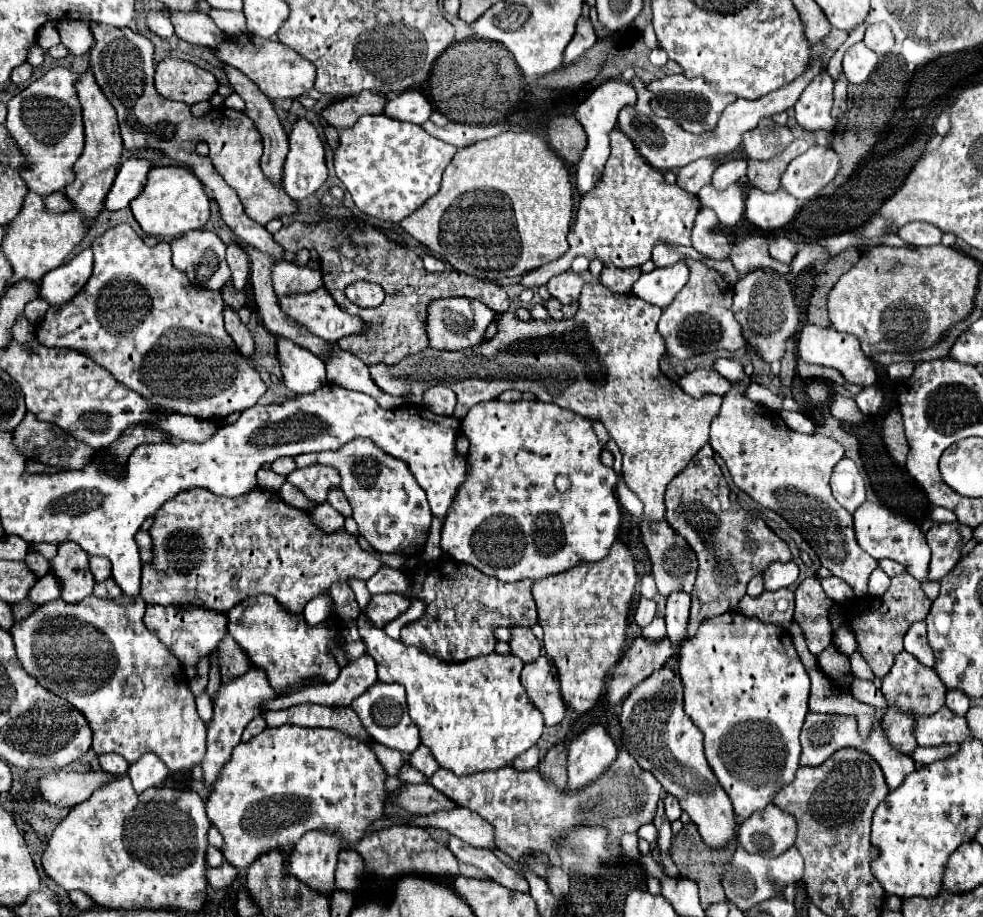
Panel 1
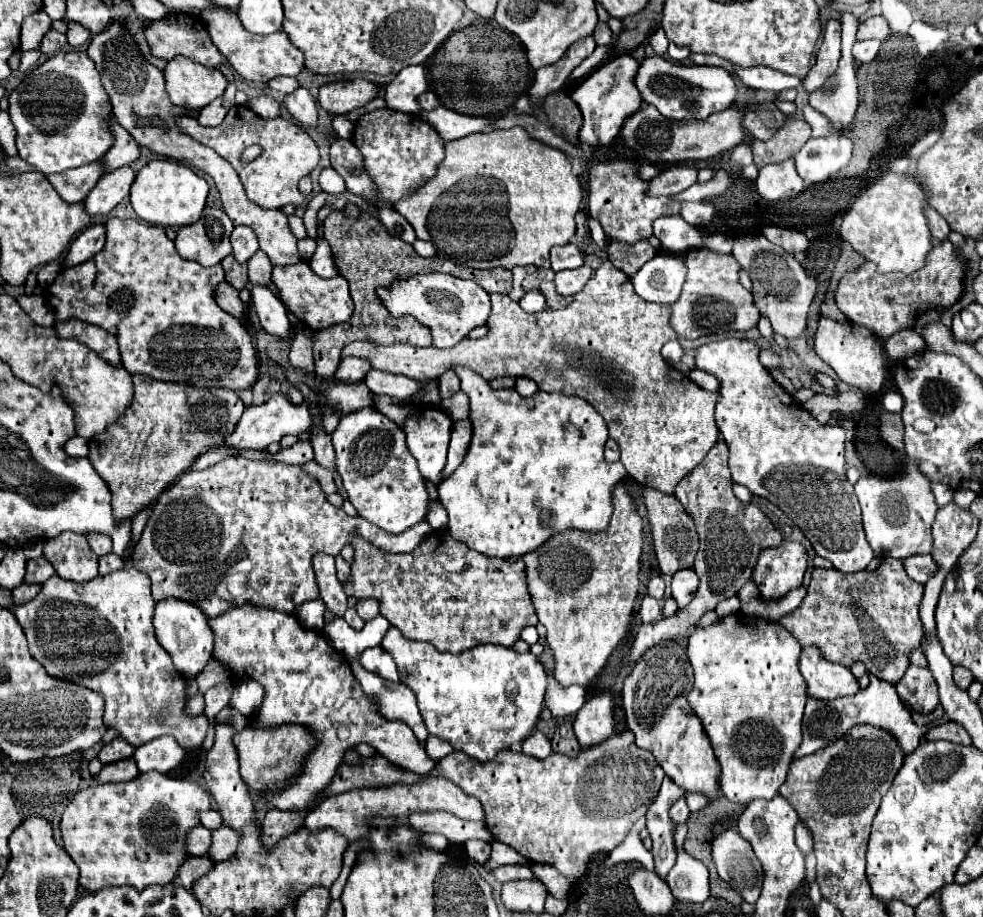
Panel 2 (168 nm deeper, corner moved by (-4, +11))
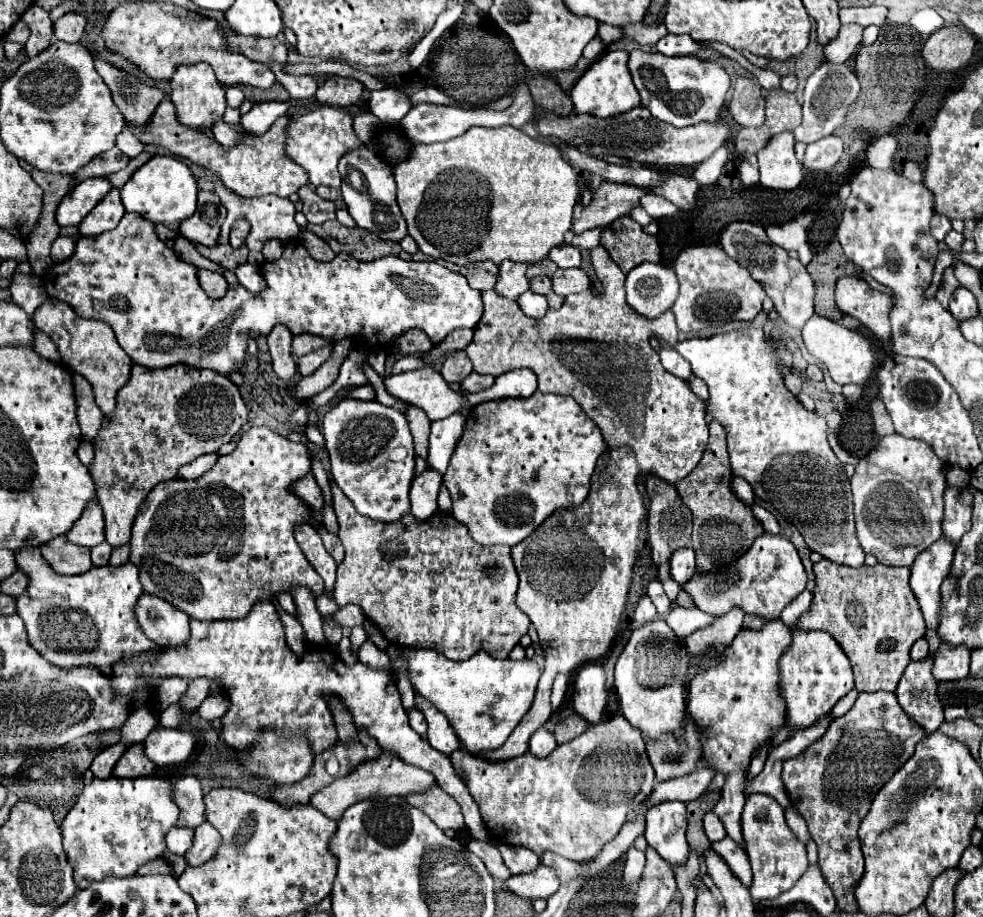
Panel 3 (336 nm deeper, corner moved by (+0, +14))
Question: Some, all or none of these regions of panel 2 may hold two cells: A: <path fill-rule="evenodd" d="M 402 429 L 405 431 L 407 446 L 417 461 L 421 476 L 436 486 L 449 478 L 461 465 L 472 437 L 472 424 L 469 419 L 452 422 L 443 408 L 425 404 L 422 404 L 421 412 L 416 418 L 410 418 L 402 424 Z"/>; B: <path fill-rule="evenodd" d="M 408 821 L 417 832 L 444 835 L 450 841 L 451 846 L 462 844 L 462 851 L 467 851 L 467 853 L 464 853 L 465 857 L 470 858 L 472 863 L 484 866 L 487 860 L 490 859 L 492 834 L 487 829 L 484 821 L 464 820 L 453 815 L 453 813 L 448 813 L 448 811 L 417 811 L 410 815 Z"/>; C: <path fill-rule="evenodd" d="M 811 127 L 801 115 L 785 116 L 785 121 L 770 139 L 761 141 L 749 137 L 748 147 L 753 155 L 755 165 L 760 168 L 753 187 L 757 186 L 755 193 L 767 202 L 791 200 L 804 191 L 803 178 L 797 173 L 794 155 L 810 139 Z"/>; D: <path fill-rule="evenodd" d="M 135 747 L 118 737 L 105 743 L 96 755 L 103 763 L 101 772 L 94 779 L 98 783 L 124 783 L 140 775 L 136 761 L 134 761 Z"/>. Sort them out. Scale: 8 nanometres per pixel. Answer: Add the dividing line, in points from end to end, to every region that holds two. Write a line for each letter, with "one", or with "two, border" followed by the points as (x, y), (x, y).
A: two, border (454, 422), (451, 427), (446, 461), (440, 471), (441, 481)
B: two, border (490, 842), (475, 838), (469, 839), (463, 845)
C: two, border (793, 158), (788, 157), (780, 162), (765, 163), (760, 168)
D: two, border (131, 756), (117, 760), (103, 765)

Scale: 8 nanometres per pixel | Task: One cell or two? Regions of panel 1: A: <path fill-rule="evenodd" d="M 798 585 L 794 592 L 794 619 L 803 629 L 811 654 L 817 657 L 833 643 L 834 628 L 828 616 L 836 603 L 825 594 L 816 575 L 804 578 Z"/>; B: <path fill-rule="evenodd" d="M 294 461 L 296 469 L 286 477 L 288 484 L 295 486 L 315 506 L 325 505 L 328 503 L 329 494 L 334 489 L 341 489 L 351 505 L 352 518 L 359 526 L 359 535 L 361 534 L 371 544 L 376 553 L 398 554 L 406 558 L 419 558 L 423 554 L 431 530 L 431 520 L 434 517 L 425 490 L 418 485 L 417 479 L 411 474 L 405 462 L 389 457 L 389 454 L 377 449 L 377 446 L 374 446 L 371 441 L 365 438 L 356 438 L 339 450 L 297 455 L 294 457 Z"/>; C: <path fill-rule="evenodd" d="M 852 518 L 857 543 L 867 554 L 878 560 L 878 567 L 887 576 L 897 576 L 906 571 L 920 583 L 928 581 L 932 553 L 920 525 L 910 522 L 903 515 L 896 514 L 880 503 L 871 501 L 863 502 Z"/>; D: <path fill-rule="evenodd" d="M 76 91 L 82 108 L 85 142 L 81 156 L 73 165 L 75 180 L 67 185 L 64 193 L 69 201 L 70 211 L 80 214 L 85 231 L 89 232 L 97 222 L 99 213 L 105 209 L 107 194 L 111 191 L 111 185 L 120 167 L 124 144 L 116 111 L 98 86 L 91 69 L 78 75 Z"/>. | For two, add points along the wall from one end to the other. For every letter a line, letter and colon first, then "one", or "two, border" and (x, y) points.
A: one
B: two, border (296, 468), (305, 467), (312, 462), (331, 465), (340, 476), (340, 488)
C: two, border (878, 560), (882, 557), (887, 557), (900, 563), (904, 570)
D: one

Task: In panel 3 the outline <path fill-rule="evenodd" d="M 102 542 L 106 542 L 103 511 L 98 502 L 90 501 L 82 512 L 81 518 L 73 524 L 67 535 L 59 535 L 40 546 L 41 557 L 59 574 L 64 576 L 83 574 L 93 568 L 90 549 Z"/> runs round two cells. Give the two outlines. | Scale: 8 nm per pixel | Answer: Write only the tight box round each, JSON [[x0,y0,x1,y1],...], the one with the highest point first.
[[67,501,106,549],[40,535,93,576]]

